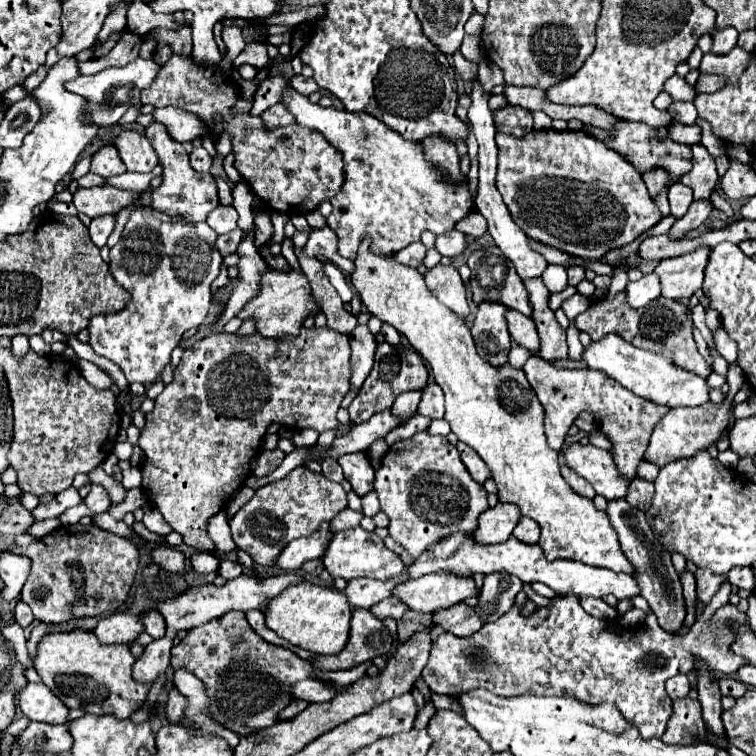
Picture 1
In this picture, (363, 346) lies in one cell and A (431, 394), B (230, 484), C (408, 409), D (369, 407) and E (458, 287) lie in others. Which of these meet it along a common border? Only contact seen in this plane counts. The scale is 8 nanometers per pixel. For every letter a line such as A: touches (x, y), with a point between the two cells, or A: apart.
A: apart
B: touches (350, 362)
C: apart
D: touches (370, 371)
E: apart

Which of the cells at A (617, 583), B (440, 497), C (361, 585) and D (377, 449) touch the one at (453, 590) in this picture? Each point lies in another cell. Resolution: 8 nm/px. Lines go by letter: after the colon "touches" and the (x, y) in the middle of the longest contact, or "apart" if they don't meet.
A: touches (441, 572)
B: apart
C: touches (396, 585)
D: apart

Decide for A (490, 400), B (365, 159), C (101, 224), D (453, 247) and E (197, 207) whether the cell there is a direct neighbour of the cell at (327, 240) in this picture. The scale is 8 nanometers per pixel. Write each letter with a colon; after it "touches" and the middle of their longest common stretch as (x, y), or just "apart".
A: touches (354, 268)
B: touches (337, 244)
C: apart
D: apart
E: apart

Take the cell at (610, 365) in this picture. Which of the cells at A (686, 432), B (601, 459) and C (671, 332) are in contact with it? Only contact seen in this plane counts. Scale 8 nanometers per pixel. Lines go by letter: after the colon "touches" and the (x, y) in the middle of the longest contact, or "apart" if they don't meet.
A: touches (689, 406)
B: apart
C: touches (652, 352)

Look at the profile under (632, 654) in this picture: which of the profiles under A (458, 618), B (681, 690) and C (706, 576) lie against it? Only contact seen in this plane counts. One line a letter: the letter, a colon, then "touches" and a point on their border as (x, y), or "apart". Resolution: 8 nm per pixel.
A: touches (466, 635)
B: touches (665, 684)
C: touches (716, 591)

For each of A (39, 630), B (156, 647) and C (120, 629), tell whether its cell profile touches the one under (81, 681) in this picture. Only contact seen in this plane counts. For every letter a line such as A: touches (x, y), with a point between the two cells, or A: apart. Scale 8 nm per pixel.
A: touches (39, 644)
B: touches (134, 679)
C: touches (107, 643)

